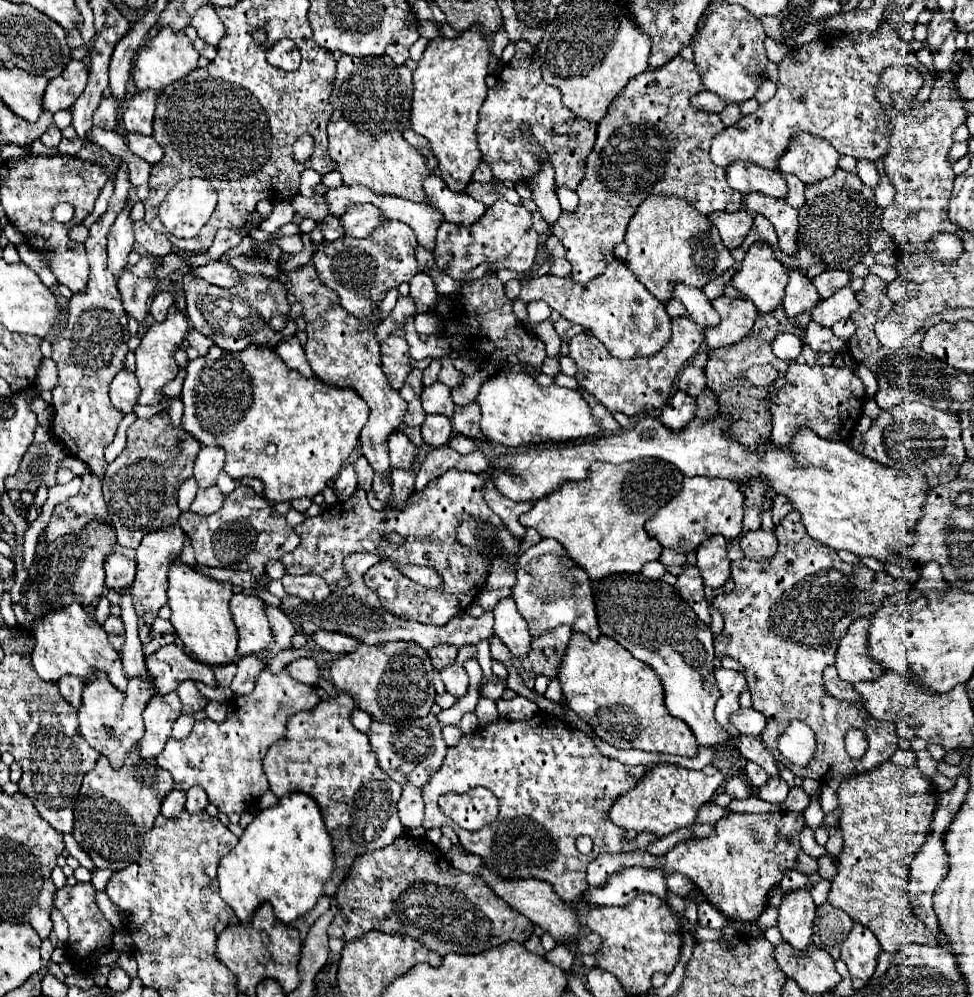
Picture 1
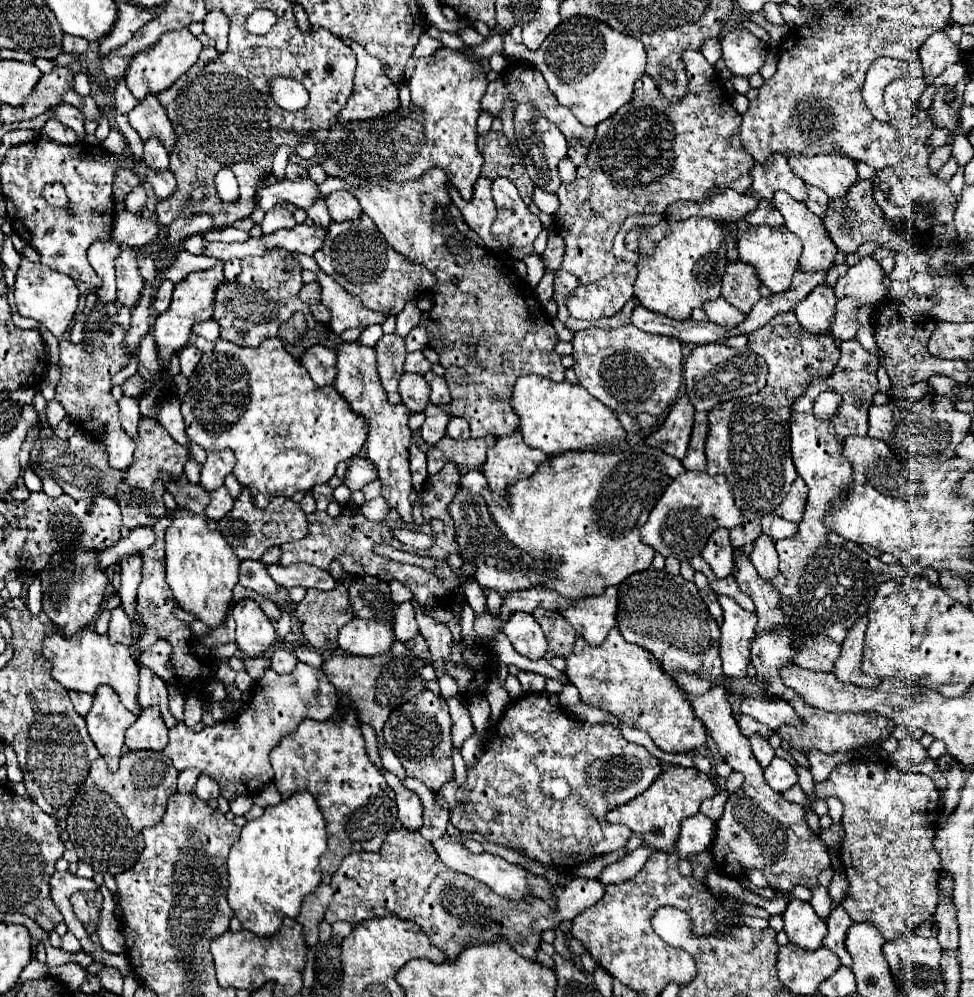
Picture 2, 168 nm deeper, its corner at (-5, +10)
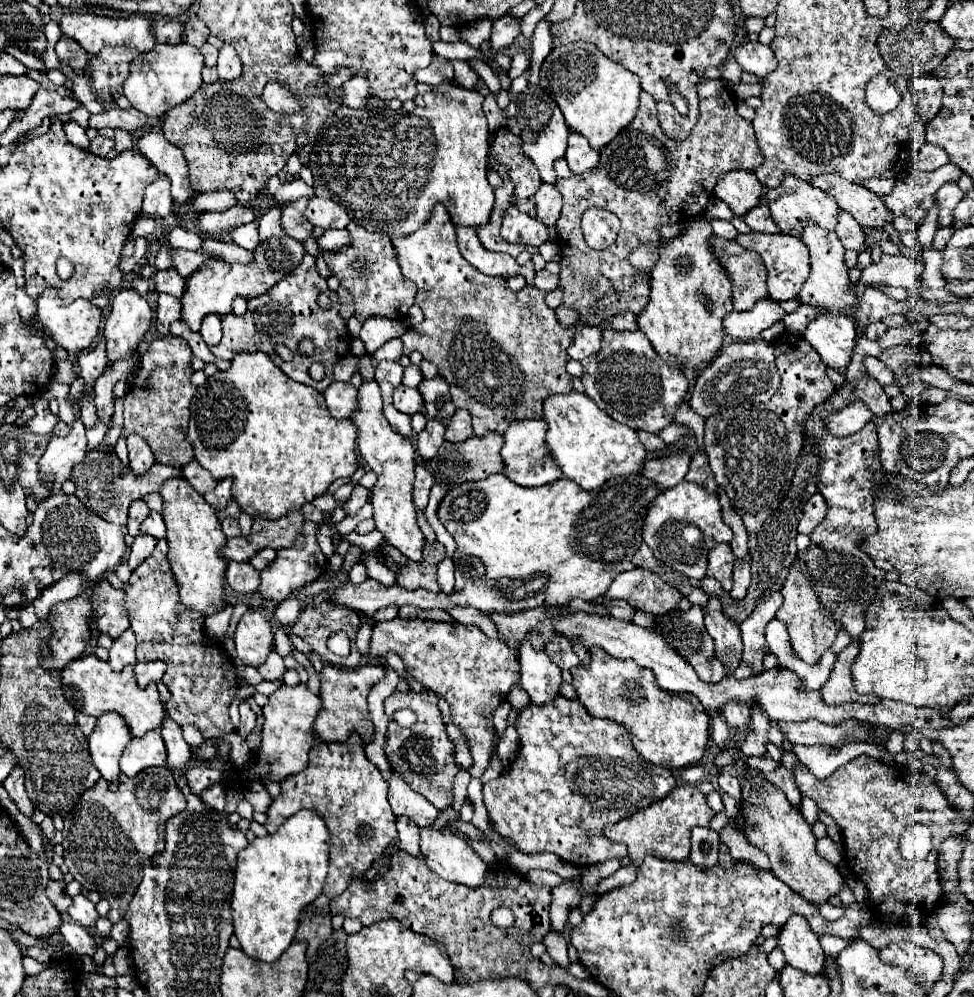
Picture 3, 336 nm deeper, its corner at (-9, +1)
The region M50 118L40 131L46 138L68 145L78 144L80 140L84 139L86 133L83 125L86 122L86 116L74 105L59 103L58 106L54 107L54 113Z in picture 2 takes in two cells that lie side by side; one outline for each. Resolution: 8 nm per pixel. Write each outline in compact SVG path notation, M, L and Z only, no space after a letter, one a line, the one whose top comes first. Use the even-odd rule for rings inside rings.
M59 103L58 106L54 107L54 113L50 118L63 123L65 127L72 128L81 140L84 139L86 133L83 125L86 122L86 116L74 105Z
M56 119L47 120L40 133L46 138L68 145L78 144L81 140L72 128L65 127L63 123Z

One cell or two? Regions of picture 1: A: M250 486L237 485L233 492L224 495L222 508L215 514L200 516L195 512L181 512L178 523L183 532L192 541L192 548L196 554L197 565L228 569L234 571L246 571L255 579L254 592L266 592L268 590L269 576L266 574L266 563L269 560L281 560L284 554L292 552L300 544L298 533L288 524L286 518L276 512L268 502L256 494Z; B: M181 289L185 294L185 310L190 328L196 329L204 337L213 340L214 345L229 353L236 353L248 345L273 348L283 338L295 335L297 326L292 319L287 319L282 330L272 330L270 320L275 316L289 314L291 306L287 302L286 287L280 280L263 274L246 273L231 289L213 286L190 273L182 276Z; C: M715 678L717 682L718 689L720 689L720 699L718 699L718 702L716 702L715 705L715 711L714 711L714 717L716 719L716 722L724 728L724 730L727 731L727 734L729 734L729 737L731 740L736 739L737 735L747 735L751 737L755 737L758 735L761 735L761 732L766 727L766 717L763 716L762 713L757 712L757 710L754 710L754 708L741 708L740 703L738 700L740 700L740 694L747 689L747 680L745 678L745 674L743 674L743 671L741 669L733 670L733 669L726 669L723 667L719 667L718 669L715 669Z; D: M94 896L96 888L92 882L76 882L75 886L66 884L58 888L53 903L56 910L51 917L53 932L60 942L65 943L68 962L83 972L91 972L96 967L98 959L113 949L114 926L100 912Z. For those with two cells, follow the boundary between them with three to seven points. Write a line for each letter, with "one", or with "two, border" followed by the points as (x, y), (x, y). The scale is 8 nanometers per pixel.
A: one
B: one
C: two, border (740, 708), (728, 717), (738, 733)
D: two, border (56, 912), (67, 923), (68, 936), (65, 942)

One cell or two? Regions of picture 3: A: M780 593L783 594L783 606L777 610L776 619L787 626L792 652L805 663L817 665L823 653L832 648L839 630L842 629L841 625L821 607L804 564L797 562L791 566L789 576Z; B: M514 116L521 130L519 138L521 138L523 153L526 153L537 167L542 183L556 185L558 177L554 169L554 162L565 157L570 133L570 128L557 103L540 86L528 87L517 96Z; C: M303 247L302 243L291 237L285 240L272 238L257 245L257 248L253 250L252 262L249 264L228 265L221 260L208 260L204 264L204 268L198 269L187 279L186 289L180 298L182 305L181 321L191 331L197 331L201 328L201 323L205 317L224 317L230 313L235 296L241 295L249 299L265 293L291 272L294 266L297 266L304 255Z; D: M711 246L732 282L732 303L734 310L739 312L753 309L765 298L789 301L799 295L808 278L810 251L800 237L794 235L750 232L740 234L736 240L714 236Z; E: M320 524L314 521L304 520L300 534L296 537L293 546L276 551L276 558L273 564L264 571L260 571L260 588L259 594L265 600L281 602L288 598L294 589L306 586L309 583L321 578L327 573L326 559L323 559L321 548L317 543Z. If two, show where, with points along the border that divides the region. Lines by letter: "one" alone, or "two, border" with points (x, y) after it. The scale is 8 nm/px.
A: one
B: one
C: one
D: two, border (735, 240), (745, 248), (755, 251), (760, 257), (766, 270), (765, 283), (768, 297)
E: one

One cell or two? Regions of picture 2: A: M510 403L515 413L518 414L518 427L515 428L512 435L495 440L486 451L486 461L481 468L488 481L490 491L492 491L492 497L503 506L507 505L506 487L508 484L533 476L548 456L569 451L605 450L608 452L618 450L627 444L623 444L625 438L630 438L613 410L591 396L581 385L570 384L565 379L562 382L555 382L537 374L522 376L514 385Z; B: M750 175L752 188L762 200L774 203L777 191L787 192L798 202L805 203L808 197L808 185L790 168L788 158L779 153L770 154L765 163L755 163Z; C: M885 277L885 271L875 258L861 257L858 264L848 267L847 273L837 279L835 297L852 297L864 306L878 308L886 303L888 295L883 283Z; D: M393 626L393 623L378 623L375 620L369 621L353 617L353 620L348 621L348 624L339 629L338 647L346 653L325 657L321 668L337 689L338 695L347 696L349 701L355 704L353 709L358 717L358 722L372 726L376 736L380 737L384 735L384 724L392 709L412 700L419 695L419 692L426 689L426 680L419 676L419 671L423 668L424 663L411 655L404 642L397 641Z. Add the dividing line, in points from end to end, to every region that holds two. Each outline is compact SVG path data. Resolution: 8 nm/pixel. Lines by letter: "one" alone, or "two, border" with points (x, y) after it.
A: two, border (519, 427), (522, 439), (529, 446), (538, 447), (548, 455)
B: one
C: one
D: two, border (396, 640), (391, 647), (376, 655), (368, 656), (346, 653)

